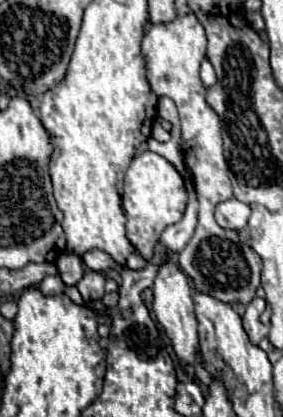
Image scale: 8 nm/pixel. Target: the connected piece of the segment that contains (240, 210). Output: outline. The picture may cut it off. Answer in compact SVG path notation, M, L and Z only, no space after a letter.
M228 199L216 207L216 221L224 229L242 229L248 223L250 207L238 199Z

